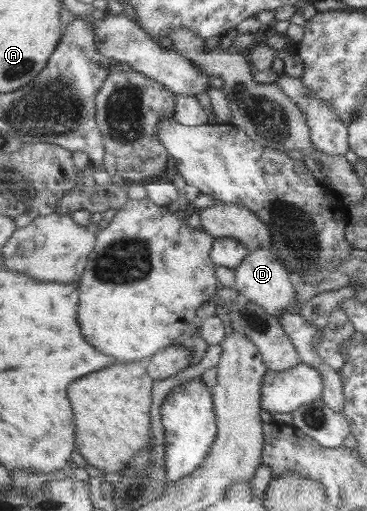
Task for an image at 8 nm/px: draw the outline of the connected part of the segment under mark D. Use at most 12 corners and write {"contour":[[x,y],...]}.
{"contour":[[274,251],[235,268],[238,293],[280,319],[298,311],[291,274]]}

